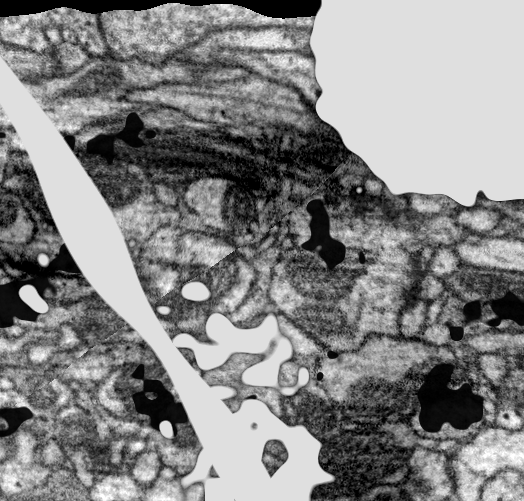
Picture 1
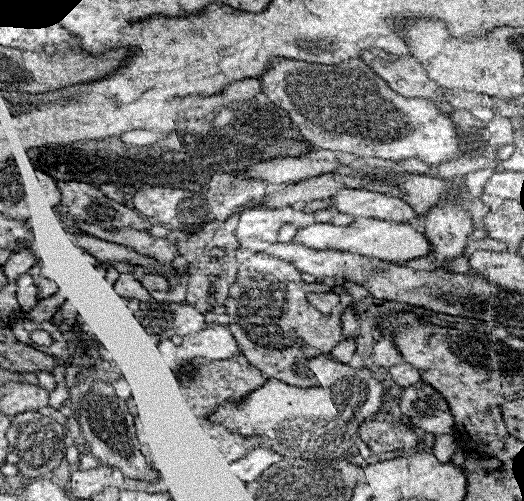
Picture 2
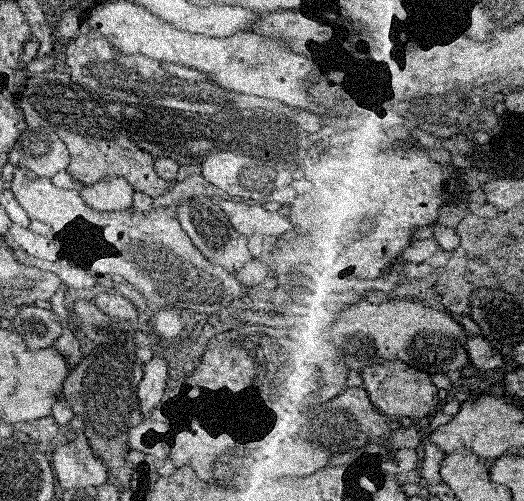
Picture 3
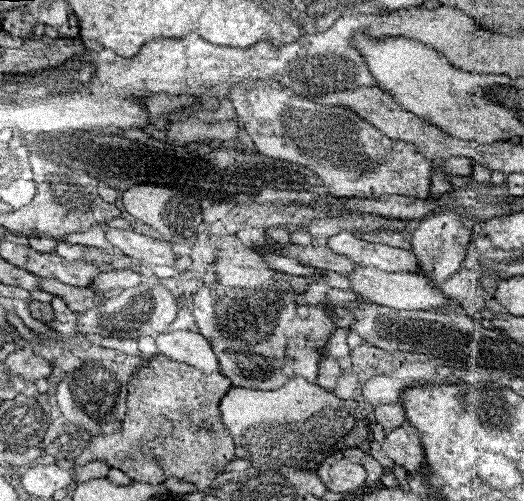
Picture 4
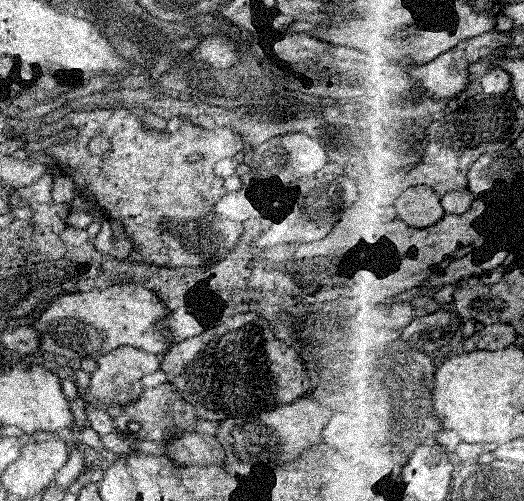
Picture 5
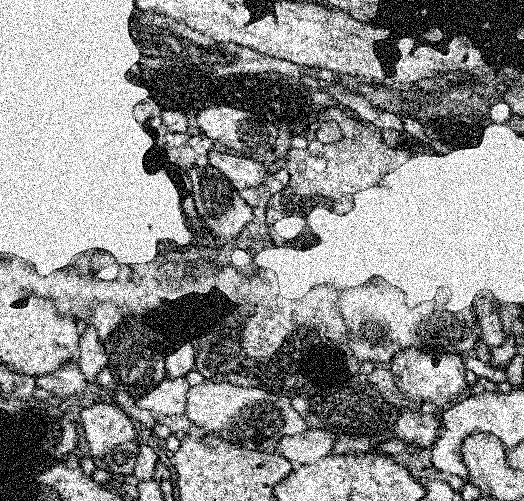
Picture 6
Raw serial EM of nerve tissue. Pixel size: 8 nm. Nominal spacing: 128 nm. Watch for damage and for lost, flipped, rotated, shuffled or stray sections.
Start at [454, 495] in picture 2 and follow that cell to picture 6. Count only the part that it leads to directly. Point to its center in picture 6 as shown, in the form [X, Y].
[513, 416]

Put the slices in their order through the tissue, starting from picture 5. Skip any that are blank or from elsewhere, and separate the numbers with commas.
5, 3, 6, 1, 4, 2

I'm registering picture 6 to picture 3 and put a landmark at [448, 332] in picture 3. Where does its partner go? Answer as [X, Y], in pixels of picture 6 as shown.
[473, 311]

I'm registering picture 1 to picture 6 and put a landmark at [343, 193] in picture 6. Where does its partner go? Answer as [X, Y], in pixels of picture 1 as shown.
[353, 249]

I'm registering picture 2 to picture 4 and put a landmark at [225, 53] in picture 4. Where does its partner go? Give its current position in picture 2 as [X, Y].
[240, 17]

